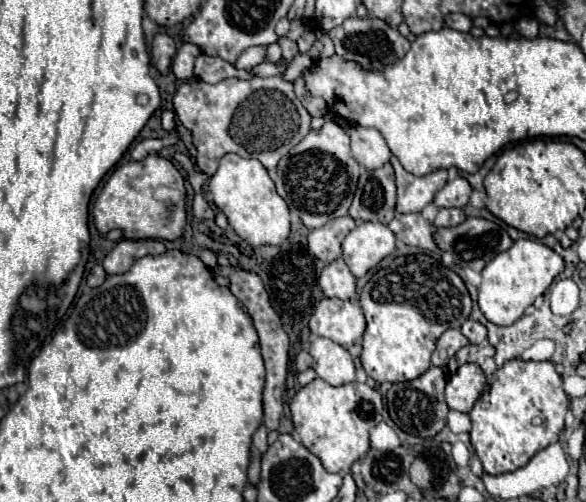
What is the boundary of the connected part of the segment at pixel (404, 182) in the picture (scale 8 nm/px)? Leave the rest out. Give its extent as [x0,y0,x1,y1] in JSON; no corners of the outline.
[391,157,447,213]

